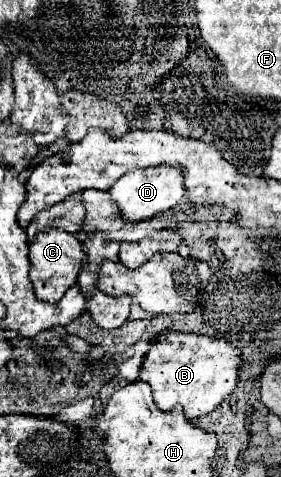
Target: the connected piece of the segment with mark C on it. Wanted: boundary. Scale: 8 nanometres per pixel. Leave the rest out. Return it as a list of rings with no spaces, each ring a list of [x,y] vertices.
[[[46,230],[40,232],[32,242],[30,242],[30,280],[34,284],[34,292],[38,300],[56,304],[70,286],[76,284],[80,270],[88,264],[88,256],[82,248],[82,242],[64,230]]]

